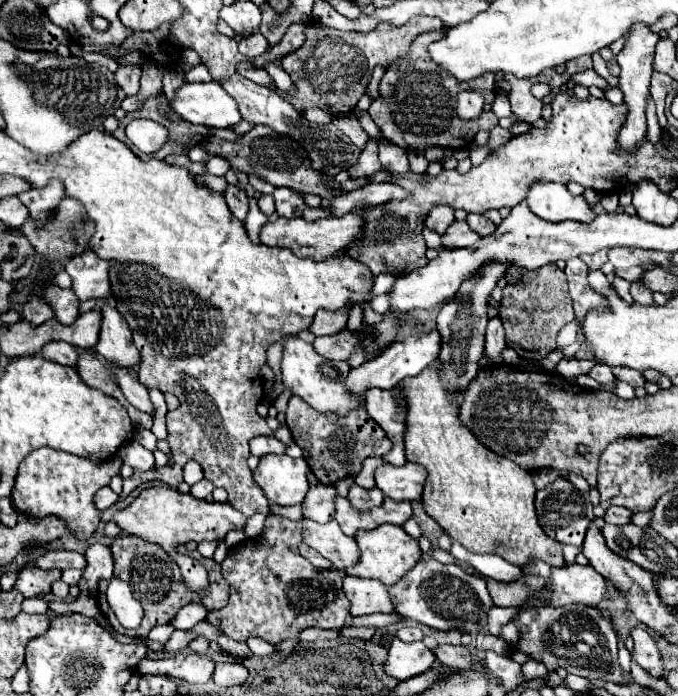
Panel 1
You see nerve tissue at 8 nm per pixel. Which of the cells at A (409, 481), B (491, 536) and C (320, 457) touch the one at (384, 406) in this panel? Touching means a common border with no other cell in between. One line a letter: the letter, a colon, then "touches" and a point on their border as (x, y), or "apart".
A: touches (395, 464)
B: touches (404, 422)
C: touches (381, 429)

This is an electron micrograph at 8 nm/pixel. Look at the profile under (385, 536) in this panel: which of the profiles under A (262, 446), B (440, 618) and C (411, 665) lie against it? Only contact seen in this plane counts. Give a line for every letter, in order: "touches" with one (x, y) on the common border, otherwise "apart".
A: apart
B: touches (406, 573)
C: apart

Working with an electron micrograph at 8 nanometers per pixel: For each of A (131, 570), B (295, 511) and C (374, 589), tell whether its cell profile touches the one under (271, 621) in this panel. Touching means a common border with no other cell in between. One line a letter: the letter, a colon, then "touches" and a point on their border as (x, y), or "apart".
A: touches (228, 593)
B: touches (284, 517)
C: touches (346, 595)

